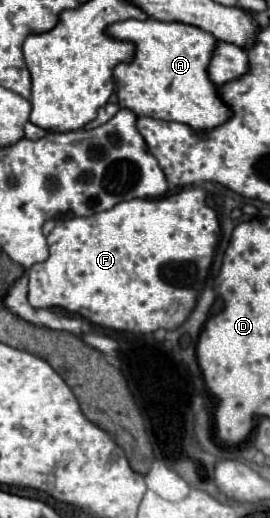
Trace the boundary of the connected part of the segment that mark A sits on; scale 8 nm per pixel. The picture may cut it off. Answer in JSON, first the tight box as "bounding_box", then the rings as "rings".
{"bounding_box":[106,20,230,132],"rings":[[[124,20],[106,30],[112,38],[136,44],[136,56],[130,64],[114,68],[118,106],[132,110],[136,116],[172,120],[190,126],[194,132],[210,132],[222,126],[230,116],[228,104],[220,98],[216,84],[208,76],[216,38],[196,26],[160,20]]]}

